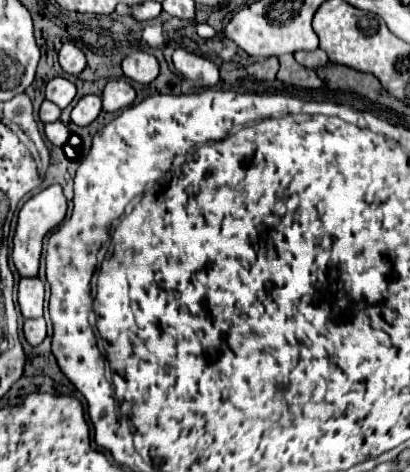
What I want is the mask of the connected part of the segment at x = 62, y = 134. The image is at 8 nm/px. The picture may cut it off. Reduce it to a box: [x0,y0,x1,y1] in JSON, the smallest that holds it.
[45,122,71,146]

